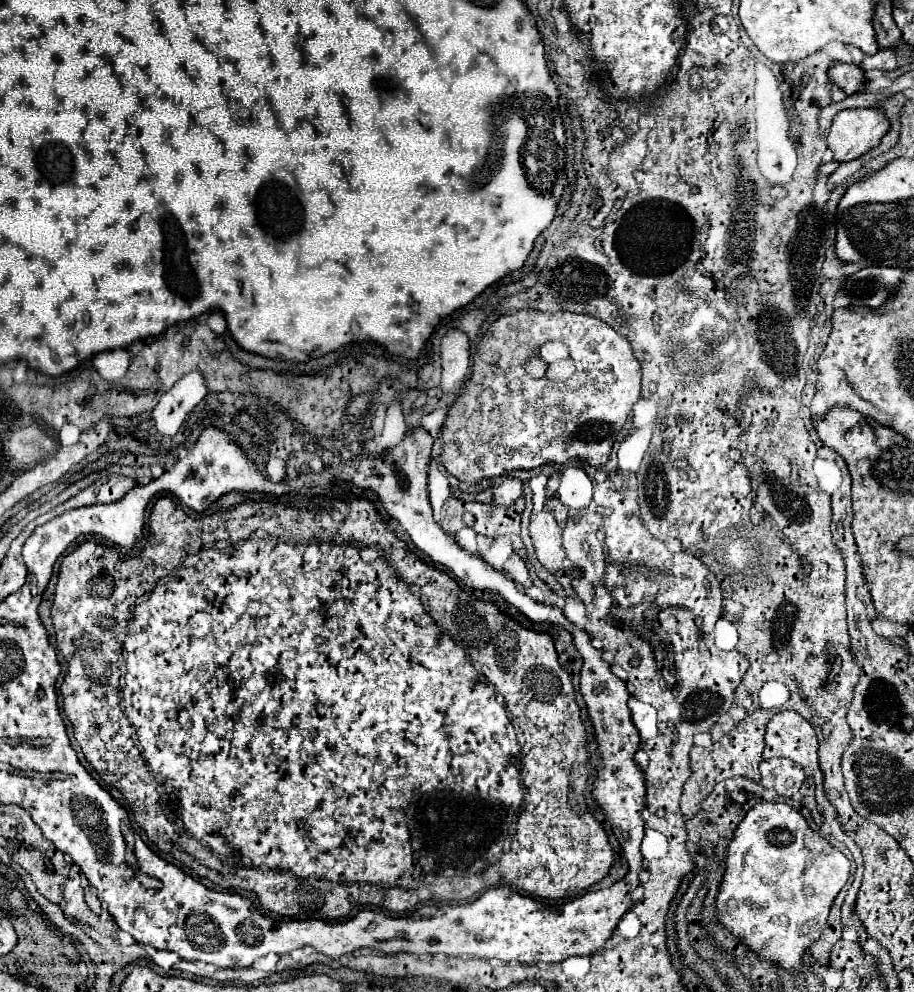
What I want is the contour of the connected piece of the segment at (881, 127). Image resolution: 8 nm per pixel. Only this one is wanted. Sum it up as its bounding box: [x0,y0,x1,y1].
[826,108,890,162]

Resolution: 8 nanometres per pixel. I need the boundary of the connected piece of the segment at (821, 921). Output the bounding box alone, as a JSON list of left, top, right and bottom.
[716,802,850,972]

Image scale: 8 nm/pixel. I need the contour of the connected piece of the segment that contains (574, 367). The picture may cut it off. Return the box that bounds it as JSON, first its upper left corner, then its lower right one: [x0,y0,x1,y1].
[440,310,642,484]

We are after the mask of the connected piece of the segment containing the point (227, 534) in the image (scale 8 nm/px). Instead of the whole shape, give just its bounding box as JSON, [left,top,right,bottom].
[52,497,614,920]

